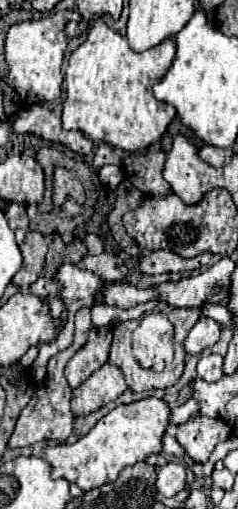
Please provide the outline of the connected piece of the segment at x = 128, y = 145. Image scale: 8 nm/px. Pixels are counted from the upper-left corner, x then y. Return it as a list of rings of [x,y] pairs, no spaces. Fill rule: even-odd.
[[[101,19],[95,21],[87,35],[87,41],[71,53],[69,65],[65,69],[67,97],[63,101],[63,127],[81,131],[93,143],[107,143],[111,147],[117,147],[129,153],[143,151],[149,145],[157,143],[161,135],[165,133],[167,125],[171,123],[171,119],[175,117],[175,107],[157,101],[151,89],[159,79],[163,79],[163,75],[167,73],[167,67],[171,67],[173,57],[175,57],[175,41],[171,37],[153,49],[135,53],[129,49],[127,39],[123,35],[109,29]]]

